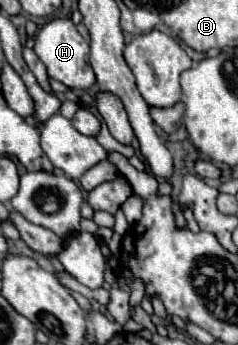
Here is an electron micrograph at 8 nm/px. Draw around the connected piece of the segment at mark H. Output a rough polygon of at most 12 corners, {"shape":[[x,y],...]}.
{"shape":[[72,20],[42,26],[34,52],[72,90],[96,82]]}

